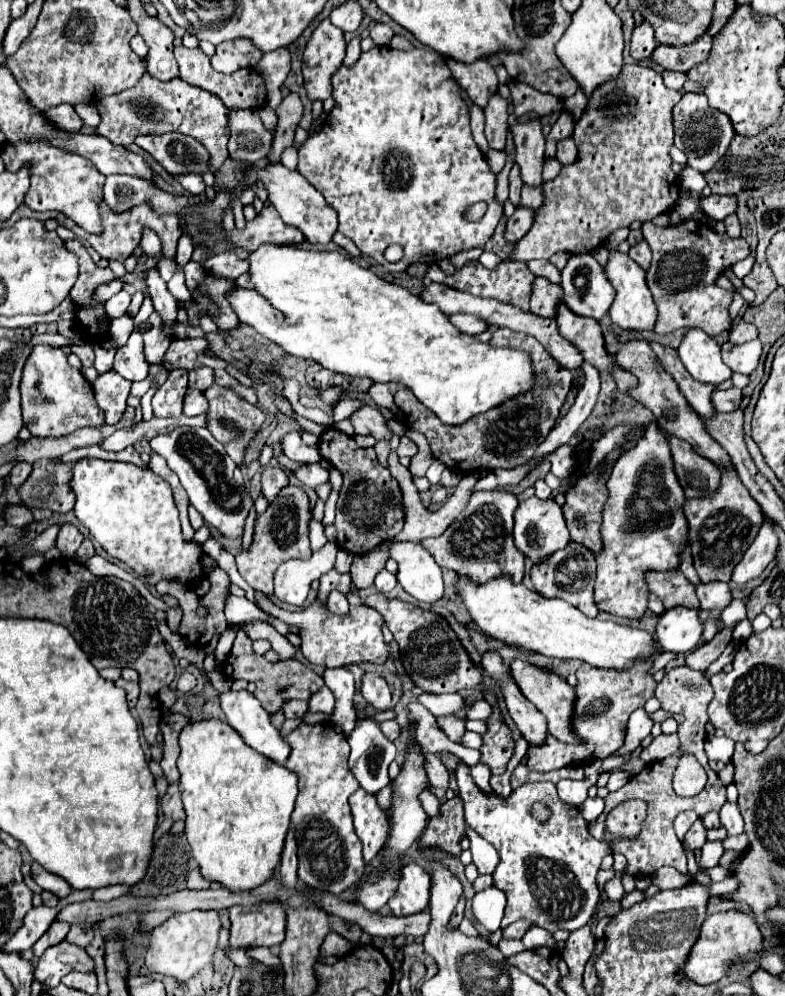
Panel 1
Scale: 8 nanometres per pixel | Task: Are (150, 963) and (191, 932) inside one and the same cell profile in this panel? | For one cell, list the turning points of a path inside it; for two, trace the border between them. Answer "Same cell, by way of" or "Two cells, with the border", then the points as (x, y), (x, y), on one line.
Same cell, by way of (187, 931)

